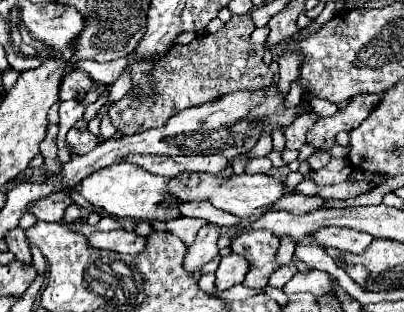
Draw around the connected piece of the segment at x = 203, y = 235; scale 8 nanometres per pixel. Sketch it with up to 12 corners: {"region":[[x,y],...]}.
{"region":[[206,225],[184,257],[188,273],[218,255],[220,229]]}

